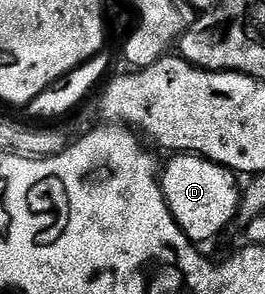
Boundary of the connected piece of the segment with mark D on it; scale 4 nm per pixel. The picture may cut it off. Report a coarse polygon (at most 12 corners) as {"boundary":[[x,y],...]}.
{"boundary":[[173,155],[159,180],[194,243],[238,220],[238,174]]}

